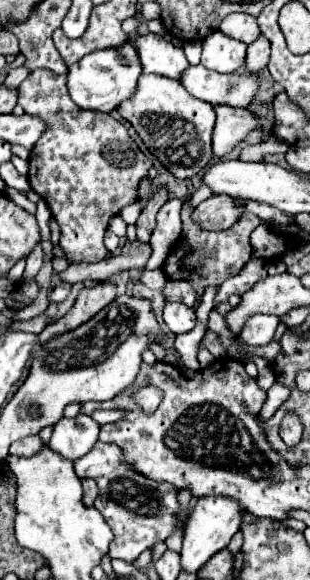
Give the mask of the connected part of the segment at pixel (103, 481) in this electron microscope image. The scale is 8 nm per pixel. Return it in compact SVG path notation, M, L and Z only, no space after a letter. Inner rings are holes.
M96 442L94 448L86 456L82 456L82 460L74 462L74 470L80 476L88 476L88 478L94 478L98 482L100 496L96 498L94 508L104 516L104 520L108 522L108 526L114 532L114 540L110 542L110 550L108 550L108 556L112 560L120 558L120 560L132 564L144 550L152 548L156 542L164 542L174 532L174 528L176 528L176 510L178 510L178 500L176 500L178 490L170 484L160 484L160 482L154 482L154 480L146 480L142 474L136 474L130 468L126 468L126 464L122 464L122 450L116 444Z

